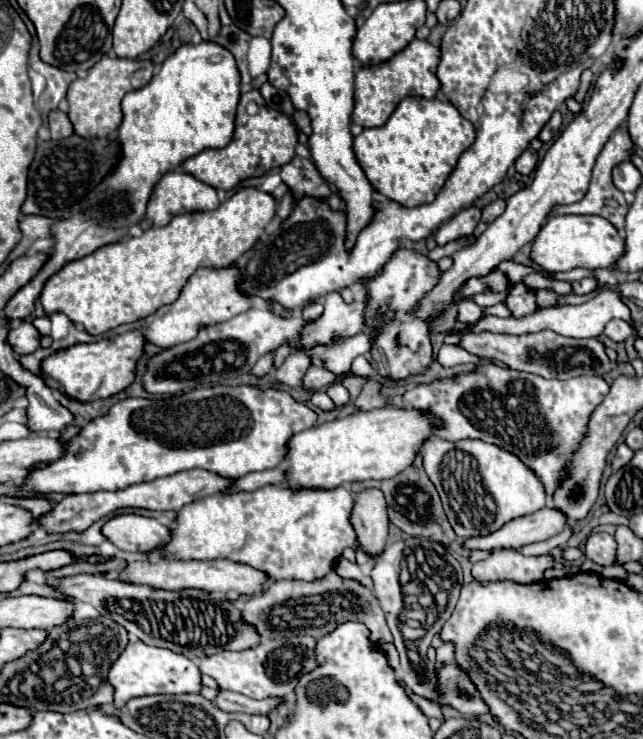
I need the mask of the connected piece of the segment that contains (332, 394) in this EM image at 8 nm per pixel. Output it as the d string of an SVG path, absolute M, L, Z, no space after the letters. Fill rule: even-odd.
M331 384L331 386L327 388L327 394L329 394L329 398L331 398L337 406L349 402L349 392L347 392L347 388L345 388L343 384Z

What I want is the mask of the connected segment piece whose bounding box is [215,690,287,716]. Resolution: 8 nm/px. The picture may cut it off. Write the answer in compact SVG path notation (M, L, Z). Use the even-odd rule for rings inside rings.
M221 690L215 704L227 712L245 712L245 714L261 714L267 716L271 710L277 710L279 704L287 704L287 698L263 698L253 700L237 692Z

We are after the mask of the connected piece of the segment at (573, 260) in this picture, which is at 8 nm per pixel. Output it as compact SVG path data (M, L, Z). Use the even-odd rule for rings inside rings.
M551 216L533 242L533 260L549 272L565 272L573 268L599 270L617 264L625 256L625 238L603 216Z

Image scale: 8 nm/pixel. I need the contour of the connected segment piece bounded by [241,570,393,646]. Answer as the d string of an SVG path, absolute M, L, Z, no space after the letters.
M331 570L323 580L315 582L275 580L271 582L271 586L263 596L251 598L241 612L245 622L257 626L261 638L297 636L297 634L323 638L343 622L363 622L369 630L369 640L375 646L393 640L385 622L385 612L381 610L381 604L375 598L375 594L357 580L341 578L335 570Z

